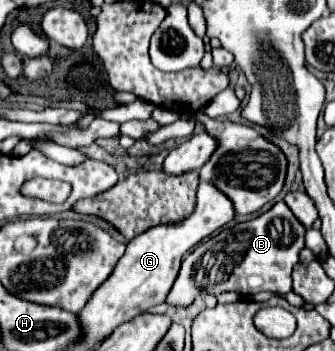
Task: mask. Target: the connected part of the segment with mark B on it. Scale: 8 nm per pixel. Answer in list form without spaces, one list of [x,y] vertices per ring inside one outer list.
[[[279,201],[263,215],[231,229],[221,229],[217,235],[187,253],[165,303],[171,307],[189,307],[201,289],[211,295],[225,291],[235,291],[239,295],[253,295],[259,291],[289,293],[291,269],[297,263],[299,251],[305,247],[303,237],[305,227],[297,221],[291,209]]]

